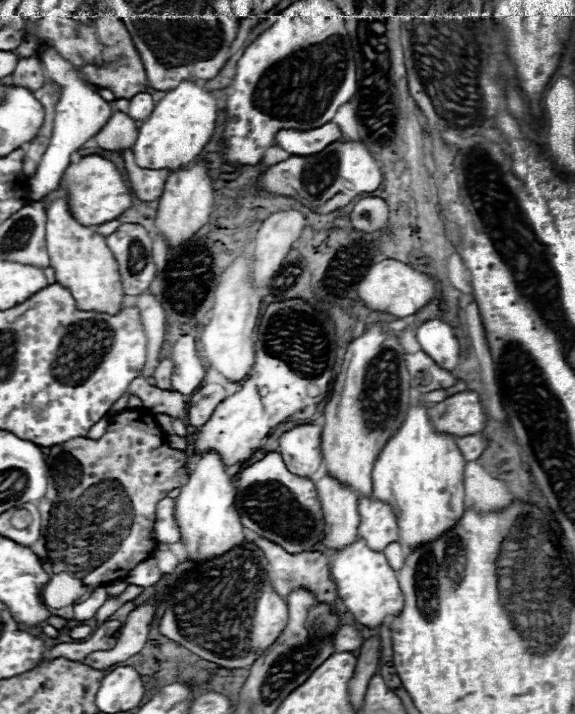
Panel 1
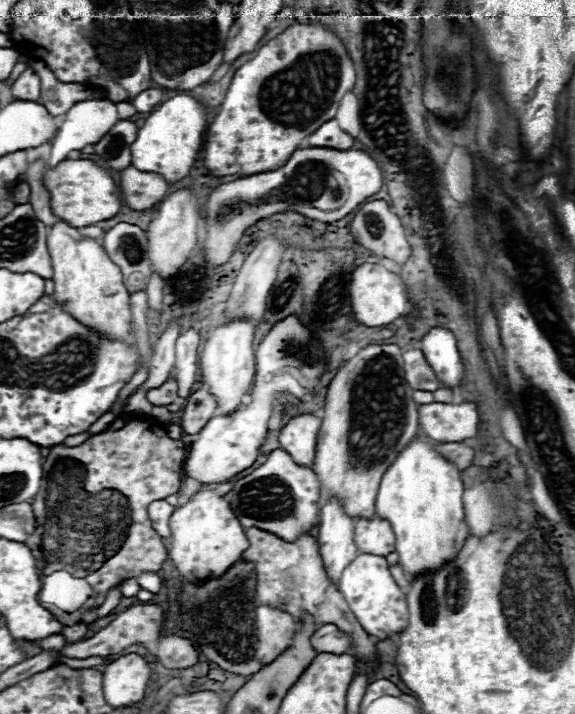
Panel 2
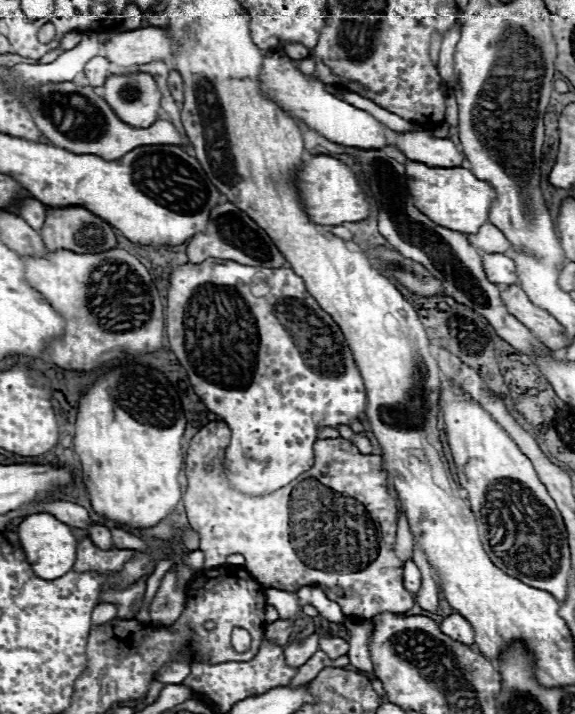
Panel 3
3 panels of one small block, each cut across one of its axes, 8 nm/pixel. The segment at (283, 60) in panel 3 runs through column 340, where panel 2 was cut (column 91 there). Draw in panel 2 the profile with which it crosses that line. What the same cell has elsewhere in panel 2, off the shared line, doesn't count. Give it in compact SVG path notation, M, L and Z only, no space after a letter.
M84 100L74 104L66 112L52 142L50 168L66 160L72 150L82 150L84 146L102 140L102 136L110 132L118 120L120 116L116 104L110 100Z

